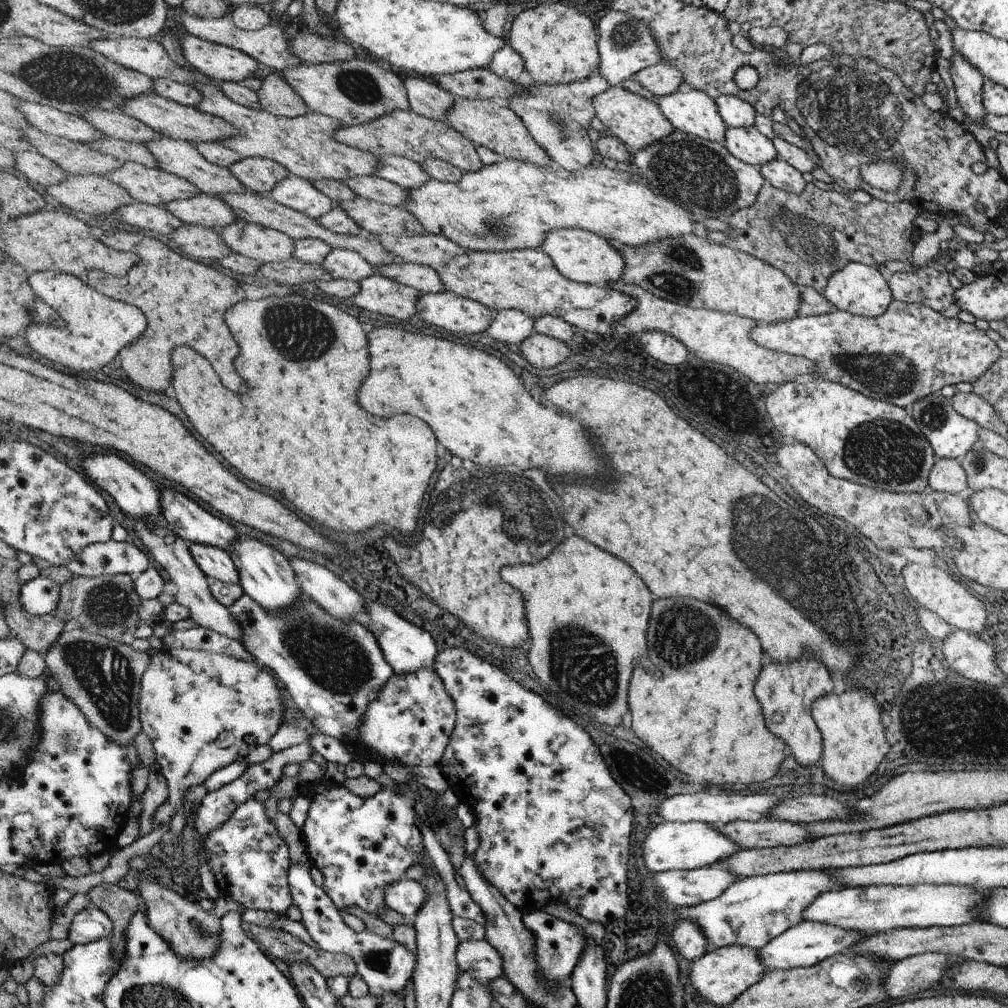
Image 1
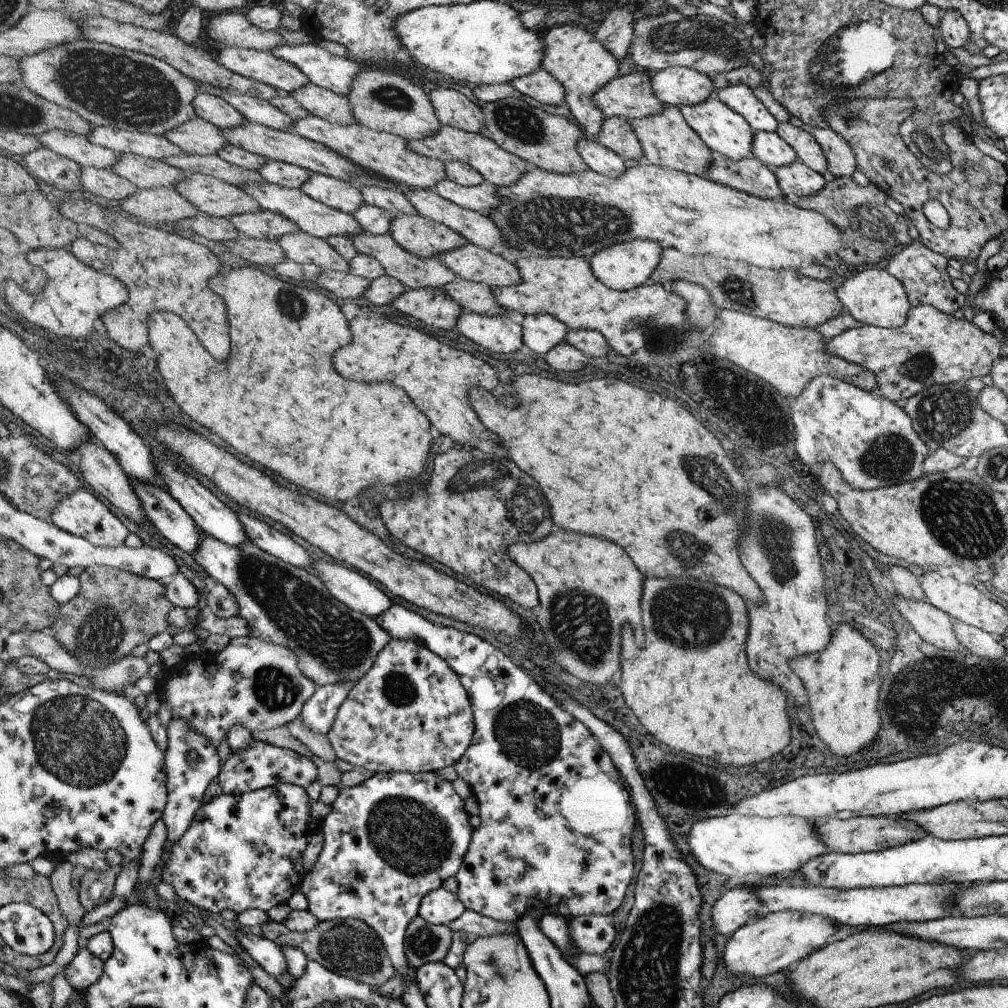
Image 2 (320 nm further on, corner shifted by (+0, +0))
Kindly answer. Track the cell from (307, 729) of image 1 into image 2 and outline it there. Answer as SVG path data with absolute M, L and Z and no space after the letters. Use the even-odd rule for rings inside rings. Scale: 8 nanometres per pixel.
M352 681L318 686L316 693L307 701L300 714L307 729L326 735L332 728L340 705L346 700L352 687Z

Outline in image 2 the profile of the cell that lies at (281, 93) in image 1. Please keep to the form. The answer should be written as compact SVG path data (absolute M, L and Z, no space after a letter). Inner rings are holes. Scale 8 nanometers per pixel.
M312 84L296 89L291 95L308 109L310 115L338 125L358 124L353 115L353 104L346 95Z

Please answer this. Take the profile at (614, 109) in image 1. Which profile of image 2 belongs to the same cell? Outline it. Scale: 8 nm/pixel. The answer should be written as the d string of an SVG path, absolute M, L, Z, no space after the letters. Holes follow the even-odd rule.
M668 105L655 117L644 117L630 121L638 140L642 145L650 164L665 169L684 171L693 175L706 177L713 164L713 151L703 142L700 134L687 122L679 107Z

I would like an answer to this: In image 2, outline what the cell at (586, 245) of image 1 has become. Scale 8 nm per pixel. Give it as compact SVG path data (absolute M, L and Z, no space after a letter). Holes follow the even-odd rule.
M636 239L599 250L592 258L589 258L589 262L596 276L605 285L617 291L629 291L650 282L652 274L660 266L664 255L665 252L660 243L656 244L648 239Z

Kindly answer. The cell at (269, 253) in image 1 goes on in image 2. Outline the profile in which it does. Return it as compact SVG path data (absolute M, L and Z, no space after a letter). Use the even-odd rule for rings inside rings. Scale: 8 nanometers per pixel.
M298 231L285 235L278 242L290 261L319 266L328 272L351 272L349 261L340 256L326 239Z

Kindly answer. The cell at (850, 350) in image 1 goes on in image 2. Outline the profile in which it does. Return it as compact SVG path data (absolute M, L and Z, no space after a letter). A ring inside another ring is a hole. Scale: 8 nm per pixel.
M932 305L911 307L907 324L895 329L862 325L860 328L845 330L842 334L825 342L825 351L846 360L867 367L878 380L878 388L887 399L901 404L932 385L947 385L965 381L974 376L991 374L996 358L1000 356L1000 342L967 319L956 319Z

